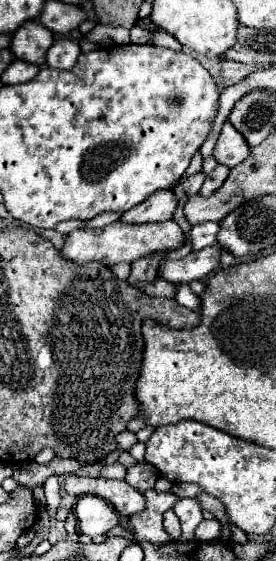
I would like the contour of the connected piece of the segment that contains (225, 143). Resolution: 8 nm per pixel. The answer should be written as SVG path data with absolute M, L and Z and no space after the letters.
M224 122L218 142L214 146L214 158L218 160L218 164L234 168L240 162L244 162L248 154L250 154L250 146L248 142L244 142L244 136L240 136L240 132L230 122Z

